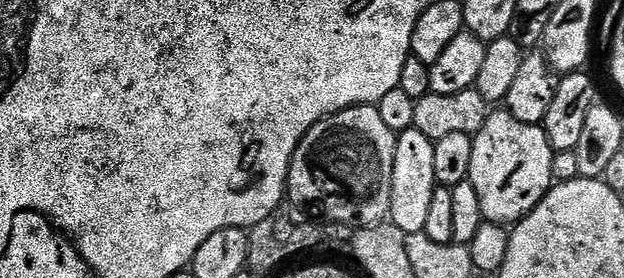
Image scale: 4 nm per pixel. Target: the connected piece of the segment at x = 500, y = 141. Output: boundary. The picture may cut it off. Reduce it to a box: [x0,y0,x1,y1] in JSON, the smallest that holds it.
[467,108,553,224]

